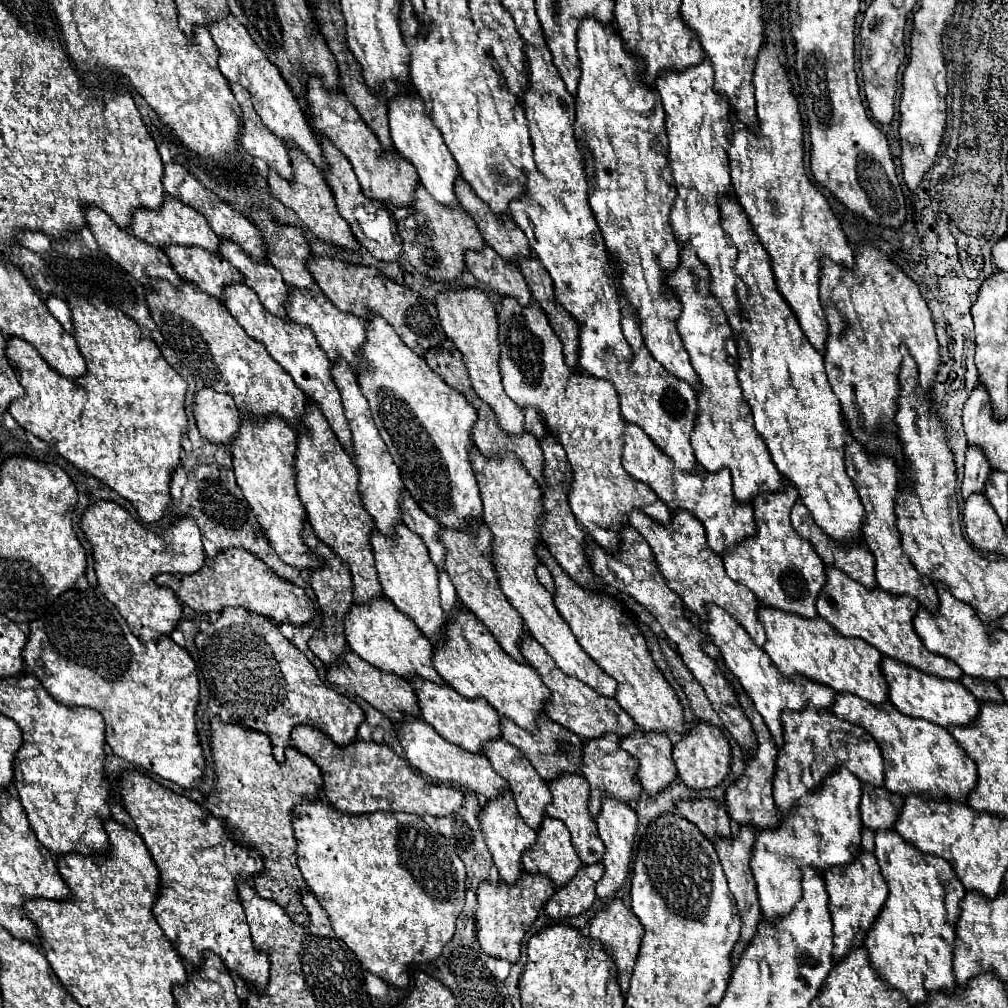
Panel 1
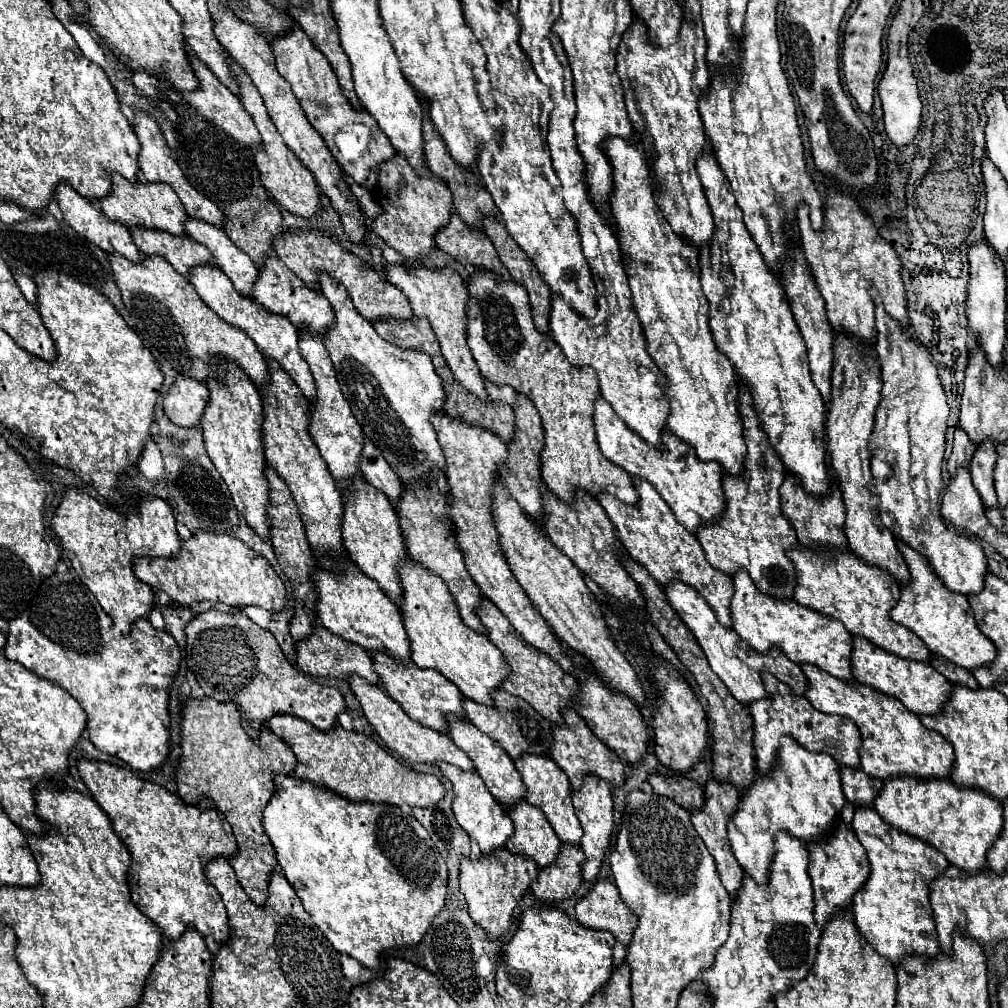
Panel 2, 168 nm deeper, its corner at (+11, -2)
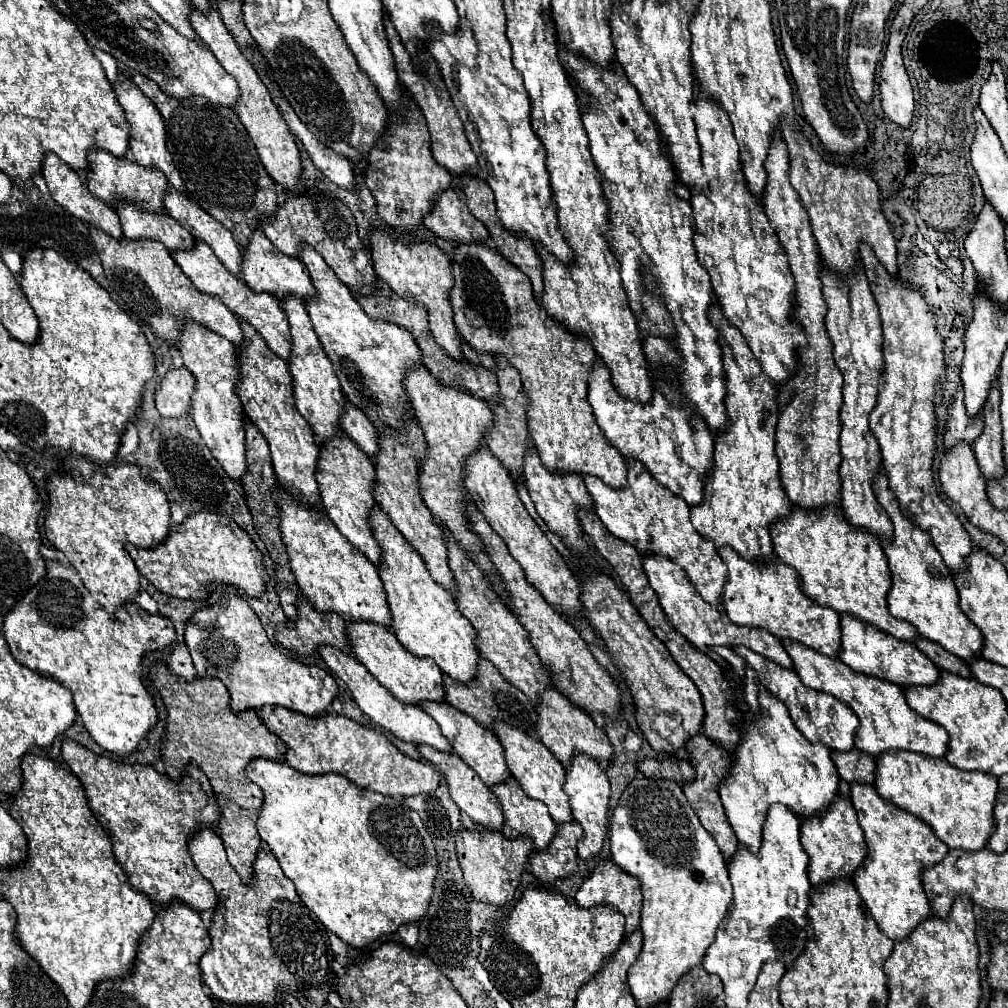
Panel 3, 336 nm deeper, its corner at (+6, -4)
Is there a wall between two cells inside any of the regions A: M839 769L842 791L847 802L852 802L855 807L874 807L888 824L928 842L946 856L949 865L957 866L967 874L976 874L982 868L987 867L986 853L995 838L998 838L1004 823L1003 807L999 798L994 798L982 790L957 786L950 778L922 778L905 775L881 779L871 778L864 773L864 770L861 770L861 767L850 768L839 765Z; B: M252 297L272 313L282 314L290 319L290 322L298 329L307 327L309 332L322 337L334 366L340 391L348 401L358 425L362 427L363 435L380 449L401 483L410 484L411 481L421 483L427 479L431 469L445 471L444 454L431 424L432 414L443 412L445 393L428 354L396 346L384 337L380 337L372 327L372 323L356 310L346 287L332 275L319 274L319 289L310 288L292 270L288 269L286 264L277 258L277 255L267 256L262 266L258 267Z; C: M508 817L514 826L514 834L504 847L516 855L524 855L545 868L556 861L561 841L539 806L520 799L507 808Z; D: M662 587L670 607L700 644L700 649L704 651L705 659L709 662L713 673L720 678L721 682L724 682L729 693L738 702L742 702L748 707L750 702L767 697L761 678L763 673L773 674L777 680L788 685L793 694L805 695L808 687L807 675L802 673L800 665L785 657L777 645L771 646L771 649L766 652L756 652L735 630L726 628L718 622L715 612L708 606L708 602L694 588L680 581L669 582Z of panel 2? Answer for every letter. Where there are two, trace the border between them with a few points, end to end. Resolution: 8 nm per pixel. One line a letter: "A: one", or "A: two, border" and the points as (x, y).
A: two, border (883, 779), (881, 788), (872, 803), (873, 806)
B: two, border (319, 288), (319, 291), (329, 302), (334, 317), (333, 324), (327, 328), (322, 337)
C: one
D: one

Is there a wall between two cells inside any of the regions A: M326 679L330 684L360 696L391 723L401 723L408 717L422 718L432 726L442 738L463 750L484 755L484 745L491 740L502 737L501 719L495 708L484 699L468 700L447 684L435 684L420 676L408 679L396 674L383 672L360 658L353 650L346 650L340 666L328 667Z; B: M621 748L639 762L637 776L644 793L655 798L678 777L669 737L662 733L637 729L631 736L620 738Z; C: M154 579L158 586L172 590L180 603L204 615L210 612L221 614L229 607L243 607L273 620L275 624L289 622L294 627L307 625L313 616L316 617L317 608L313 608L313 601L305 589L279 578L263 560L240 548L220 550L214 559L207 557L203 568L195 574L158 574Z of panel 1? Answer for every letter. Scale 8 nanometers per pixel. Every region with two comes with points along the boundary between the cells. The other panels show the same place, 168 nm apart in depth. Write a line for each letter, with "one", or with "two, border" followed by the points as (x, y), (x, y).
A: two, border (408, 679), (418, 699), (420, 716)
B: one
C: one

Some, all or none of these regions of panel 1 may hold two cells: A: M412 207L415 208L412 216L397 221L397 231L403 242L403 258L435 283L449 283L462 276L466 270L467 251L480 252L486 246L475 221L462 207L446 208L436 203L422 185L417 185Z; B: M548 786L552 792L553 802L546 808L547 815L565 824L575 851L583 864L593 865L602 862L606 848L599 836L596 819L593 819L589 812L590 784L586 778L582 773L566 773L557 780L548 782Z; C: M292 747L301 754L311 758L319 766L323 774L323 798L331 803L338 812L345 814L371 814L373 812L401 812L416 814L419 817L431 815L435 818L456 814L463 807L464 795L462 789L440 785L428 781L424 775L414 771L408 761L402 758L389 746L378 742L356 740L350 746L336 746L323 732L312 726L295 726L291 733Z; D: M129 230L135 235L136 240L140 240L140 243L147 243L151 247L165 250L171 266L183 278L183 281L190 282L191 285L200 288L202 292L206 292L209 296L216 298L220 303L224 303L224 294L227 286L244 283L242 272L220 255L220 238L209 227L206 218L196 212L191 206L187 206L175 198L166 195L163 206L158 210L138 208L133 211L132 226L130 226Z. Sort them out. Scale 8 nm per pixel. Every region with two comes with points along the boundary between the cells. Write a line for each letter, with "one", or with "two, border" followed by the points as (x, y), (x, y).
A: one
B: one
C: one
D: two, border (164, 249), (174, 244), (189, 245), (198, 246), (212, 254), (219, 255)

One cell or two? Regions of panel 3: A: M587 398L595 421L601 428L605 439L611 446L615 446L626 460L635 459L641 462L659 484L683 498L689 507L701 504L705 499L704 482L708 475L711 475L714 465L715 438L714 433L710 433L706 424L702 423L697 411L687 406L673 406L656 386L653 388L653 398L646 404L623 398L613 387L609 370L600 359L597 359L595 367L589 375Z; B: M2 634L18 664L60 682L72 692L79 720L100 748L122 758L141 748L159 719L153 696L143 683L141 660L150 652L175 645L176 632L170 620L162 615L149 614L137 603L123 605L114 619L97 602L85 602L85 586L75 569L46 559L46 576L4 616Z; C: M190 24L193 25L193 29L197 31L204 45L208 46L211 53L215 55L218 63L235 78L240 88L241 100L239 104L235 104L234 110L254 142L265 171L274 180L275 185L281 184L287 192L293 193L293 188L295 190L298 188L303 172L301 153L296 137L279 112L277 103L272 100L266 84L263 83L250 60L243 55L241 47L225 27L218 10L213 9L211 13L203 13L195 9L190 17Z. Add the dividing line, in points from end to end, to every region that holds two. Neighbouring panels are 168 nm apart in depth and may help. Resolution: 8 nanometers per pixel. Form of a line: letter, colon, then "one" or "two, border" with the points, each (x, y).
A: one
B: one
C: one

